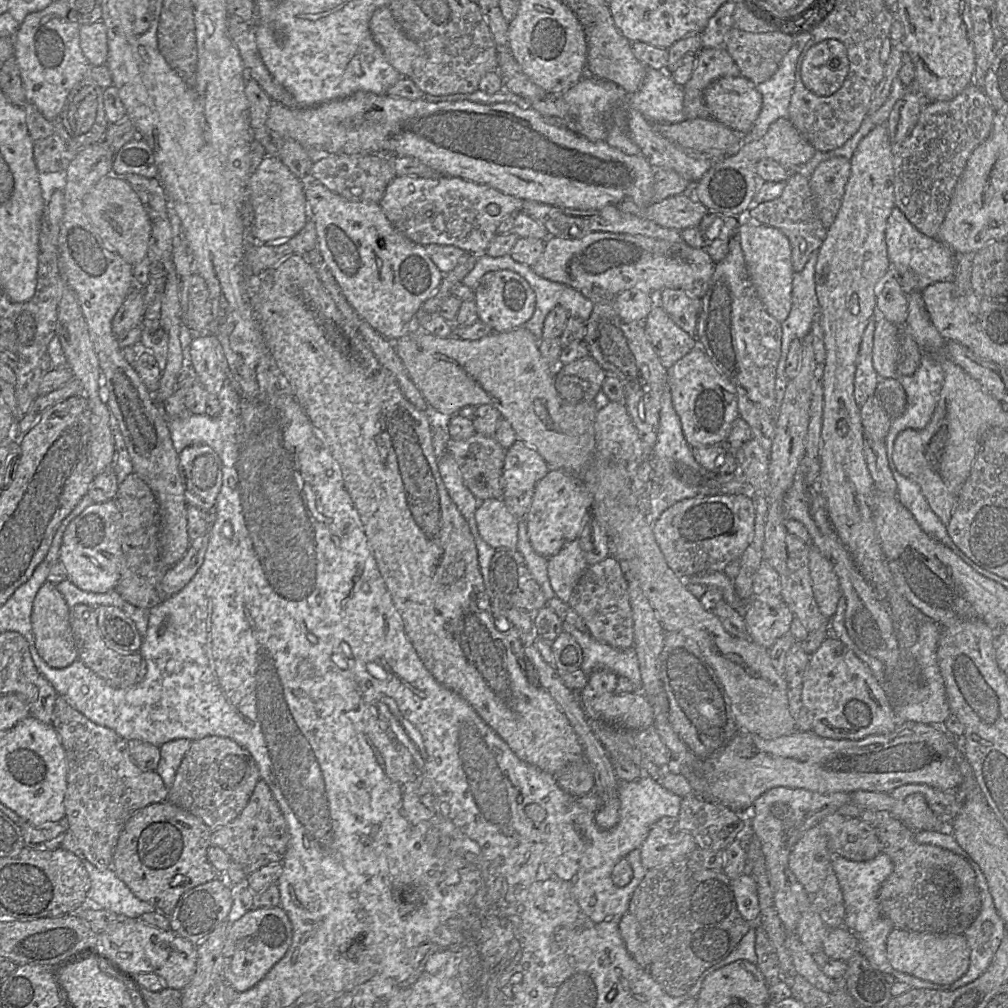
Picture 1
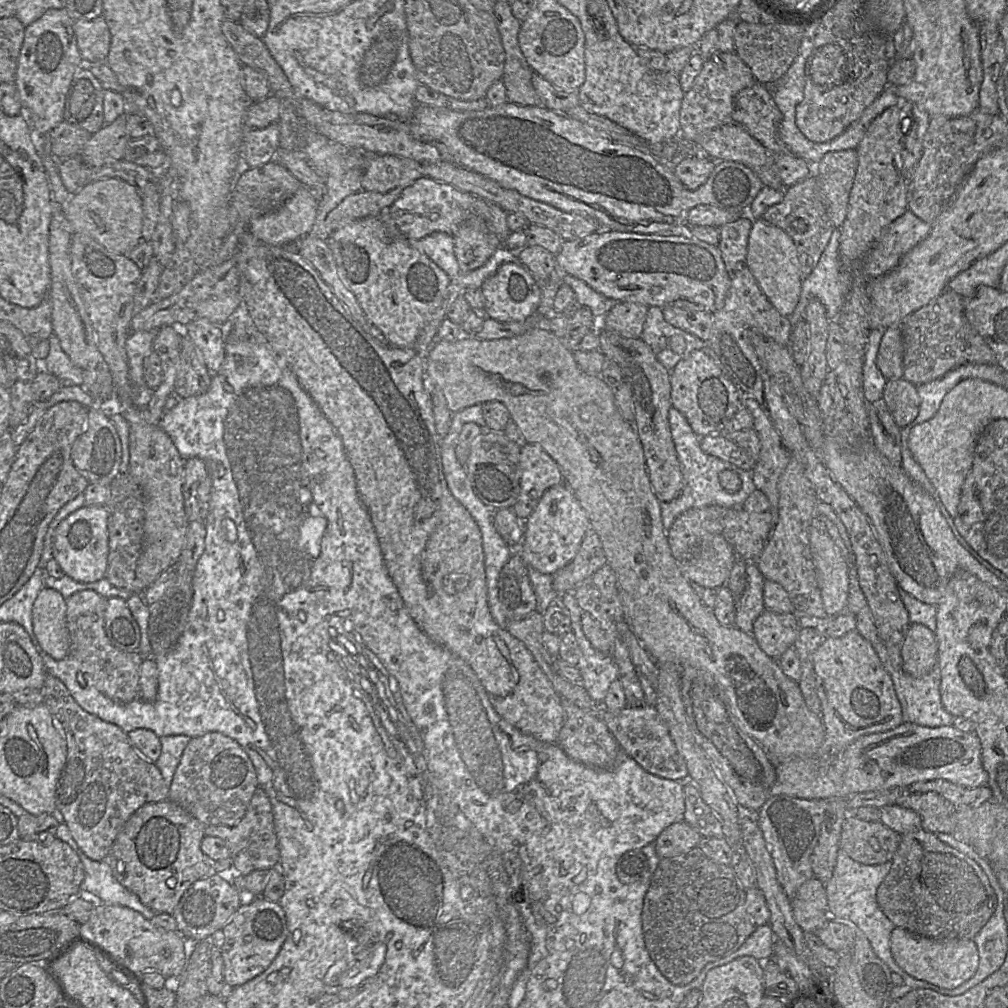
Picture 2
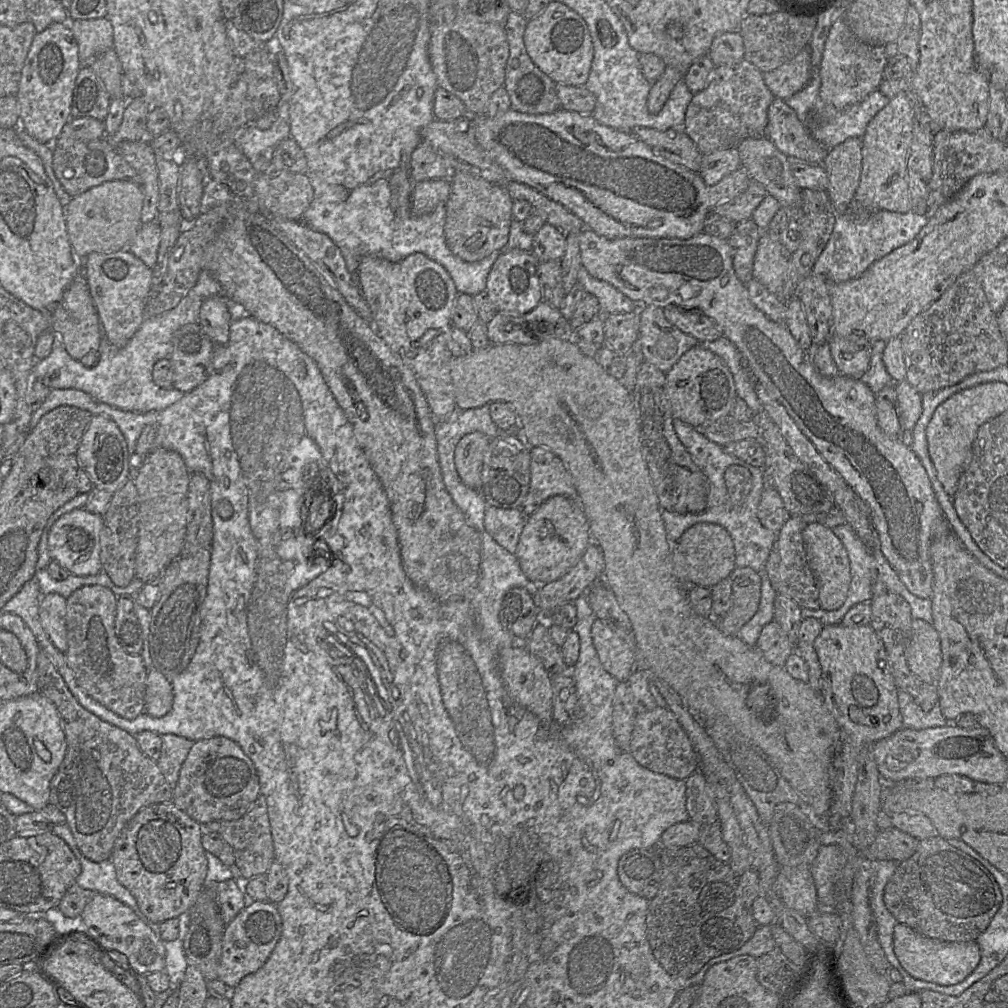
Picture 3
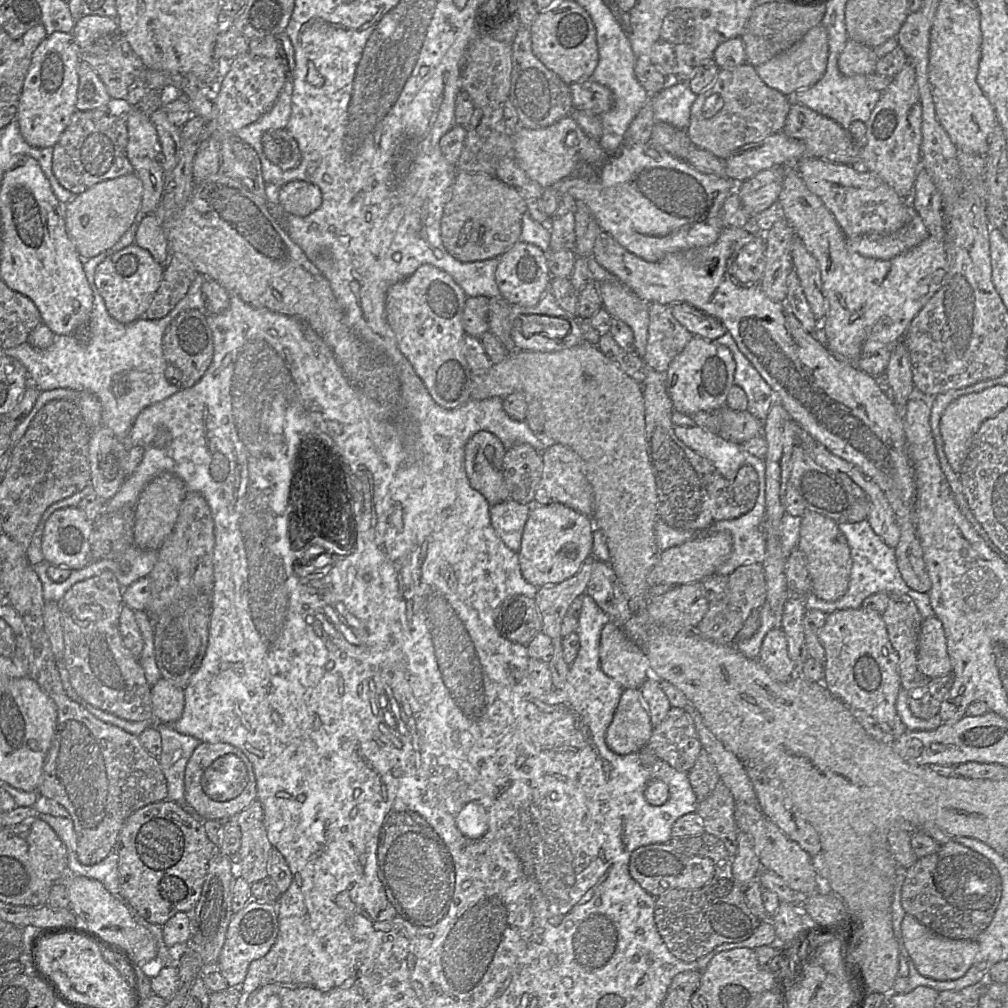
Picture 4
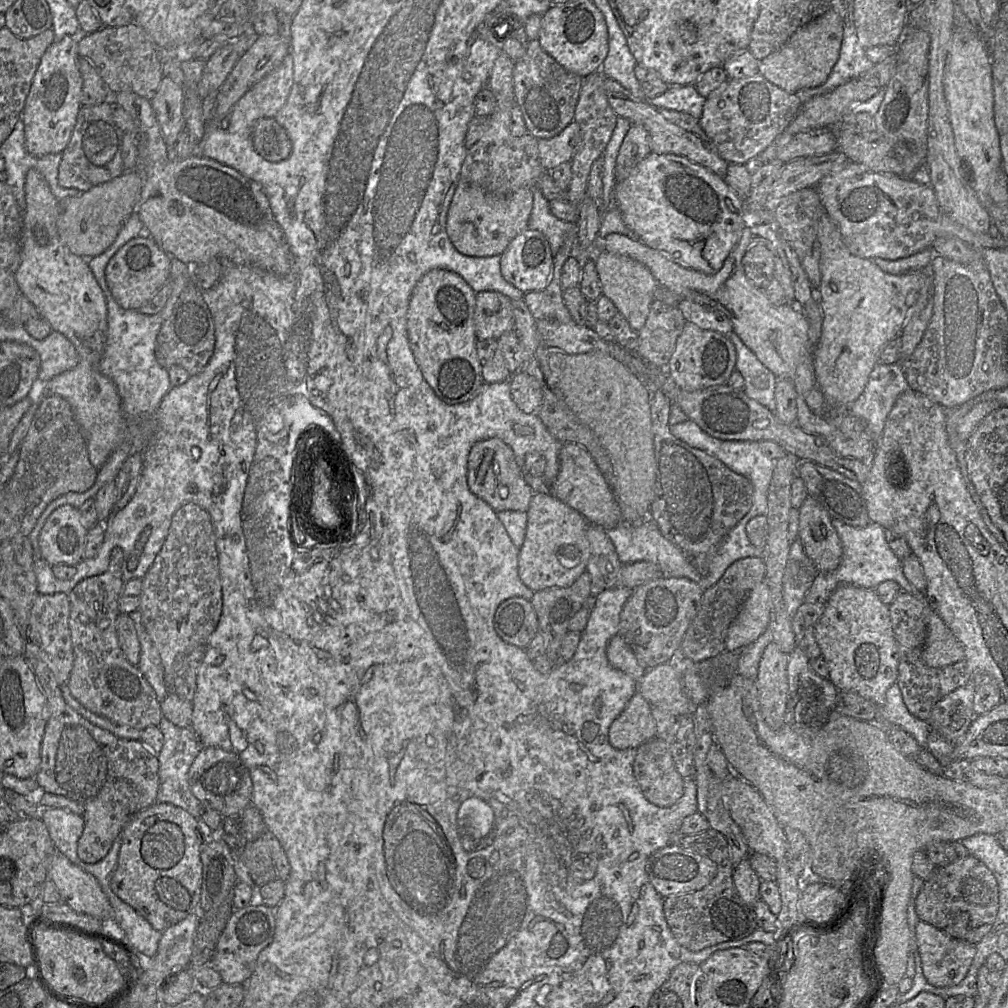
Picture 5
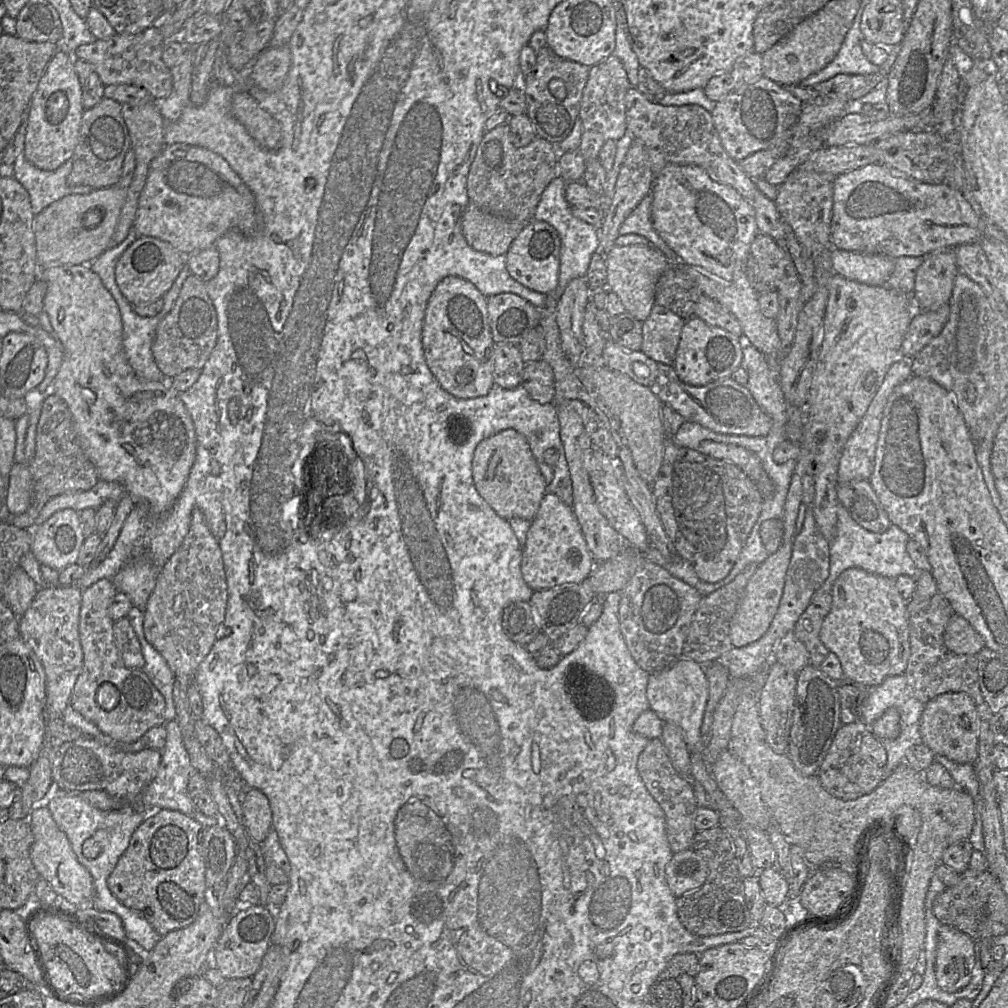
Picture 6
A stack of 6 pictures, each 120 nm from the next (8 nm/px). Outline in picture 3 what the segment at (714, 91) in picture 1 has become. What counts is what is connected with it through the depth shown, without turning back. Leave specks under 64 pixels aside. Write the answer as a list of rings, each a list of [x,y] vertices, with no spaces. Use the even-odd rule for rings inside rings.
[[[775,98],[768,108],[764,136],[790,161],[822,164],[828,151],[814,139],[785,100]]]

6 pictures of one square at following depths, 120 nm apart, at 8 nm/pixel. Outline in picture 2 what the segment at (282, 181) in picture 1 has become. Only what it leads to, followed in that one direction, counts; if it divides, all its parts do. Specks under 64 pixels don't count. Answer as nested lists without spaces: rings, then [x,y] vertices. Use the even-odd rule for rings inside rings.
[[[304,187],[279,209],[252,219],[248,231],[270,245],[288,245],[308,234],[315,222],[317,201]]]

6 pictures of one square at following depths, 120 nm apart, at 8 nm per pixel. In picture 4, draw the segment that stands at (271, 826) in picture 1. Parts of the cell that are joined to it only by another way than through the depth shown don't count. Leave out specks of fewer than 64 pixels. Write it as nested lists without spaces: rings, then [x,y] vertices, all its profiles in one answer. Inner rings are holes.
[[[255,799],[250,806],[227,820],[234,820],[241,832],[238,850],[239,875],[249,884],[268,877],[272,845],[264,826],[261,802]]]

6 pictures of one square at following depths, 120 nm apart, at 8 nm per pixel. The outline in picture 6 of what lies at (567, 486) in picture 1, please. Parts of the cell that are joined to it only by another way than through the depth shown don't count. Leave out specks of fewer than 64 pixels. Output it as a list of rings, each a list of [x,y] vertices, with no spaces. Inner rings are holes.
[[[547,491],[523,547],[521,573],[524,581],[533,591],[548,590],[565,584],[578,584],[590,577],[594,567],[595,561],[573,508]]]

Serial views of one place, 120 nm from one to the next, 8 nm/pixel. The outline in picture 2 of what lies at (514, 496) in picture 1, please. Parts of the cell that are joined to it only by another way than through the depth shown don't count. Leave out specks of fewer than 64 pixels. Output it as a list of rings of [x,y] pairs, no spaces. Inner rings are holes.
[[[537,444],[520,446],[520,492],[513,506],[521,522],[527,520],[540,498],[549,488],[564,483],[555,461]]]

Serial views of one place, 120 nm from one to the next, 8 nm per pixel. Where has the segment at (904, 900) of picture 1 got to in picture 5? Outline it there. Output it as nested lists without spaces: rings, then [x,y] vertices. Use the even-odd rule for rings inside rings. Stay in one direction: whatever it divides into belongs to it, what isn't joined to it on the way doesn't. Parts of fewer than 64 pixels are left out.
[[[971,854],[958,857],[952,863],[936,867],[931,877],[924,881],[915,900],[920,921],[933,925],[951,937],[977,944],[992,928],[999,908],[999,891],[995,876],[989,868]]]

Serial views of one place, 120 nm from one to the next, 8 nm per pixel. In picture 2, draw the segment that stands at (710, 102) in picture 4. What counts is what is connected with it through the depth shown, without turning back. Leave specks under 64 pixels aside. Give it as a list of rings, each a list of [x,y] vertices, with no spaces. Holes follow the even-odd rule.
[[[715,52],[704,60],[691,88],[684,93],[680,108],[680,133],[683,142],[695,145],[703,133],[732,121],[735,96],[755,84],[750,68],[735,52]]]

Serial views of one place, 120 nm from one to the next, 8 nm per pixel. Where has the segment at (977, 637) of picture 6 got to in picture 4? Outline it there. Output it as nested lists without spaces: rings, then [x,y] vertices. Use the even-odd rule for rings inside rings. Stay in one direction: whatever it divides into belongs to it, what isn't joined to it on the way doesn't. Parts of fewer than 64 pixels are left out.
[[[935,615],[921,624],[917,663],[920,671],[929,678],[945,676],[952,670],[944,628]]]

